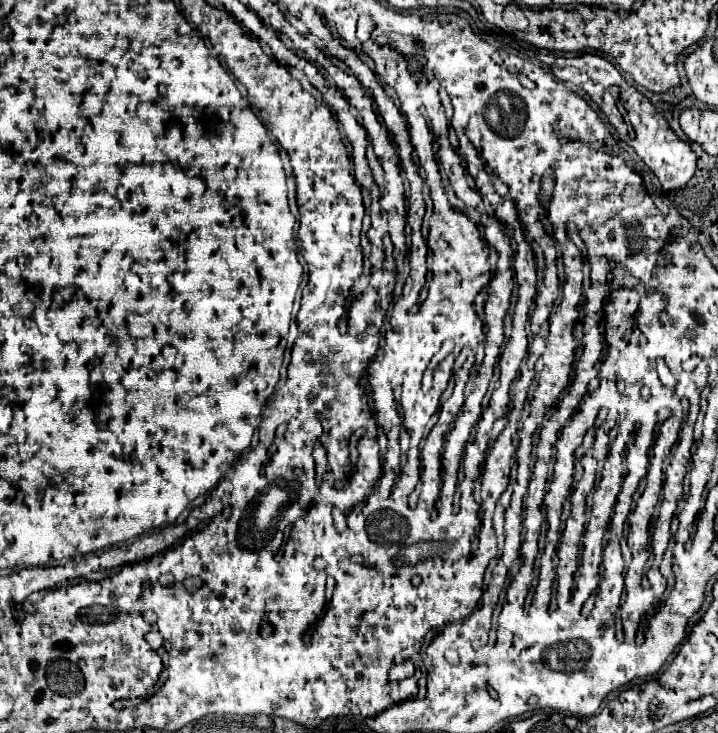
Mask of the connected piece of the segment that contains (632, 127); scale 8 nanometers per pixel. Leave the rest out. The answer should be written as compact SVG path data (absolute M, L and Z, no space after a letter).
M582 54L578 58L554 56L550 68L560 80L572 82L590 94L590 98L598 104L598 108L608 116L610 124L616 128L620 140L636 150L642 162L656 174L664 190L680 190L686 186L686 182L696 172L696 154L692 152L688 142L680 140L674 134L666 118L656 112L652 102L622 78L614 64L596 54Z

